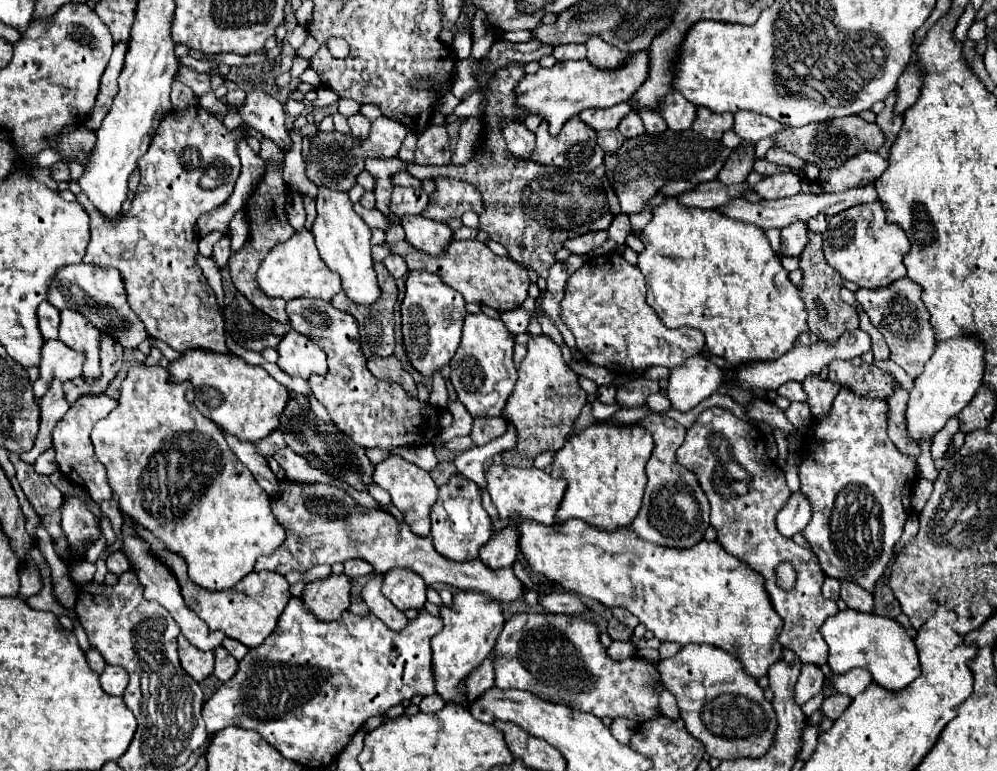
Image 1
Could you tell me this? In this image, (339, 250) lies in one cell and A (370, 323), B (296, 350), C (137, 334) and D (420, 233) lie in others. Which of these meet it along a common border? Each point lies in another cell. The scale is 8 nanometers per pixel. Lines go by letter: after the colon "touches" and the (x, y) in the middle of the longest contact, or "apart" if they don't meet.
A: touches (378, 287)
B: apart
C: apart
D: apart

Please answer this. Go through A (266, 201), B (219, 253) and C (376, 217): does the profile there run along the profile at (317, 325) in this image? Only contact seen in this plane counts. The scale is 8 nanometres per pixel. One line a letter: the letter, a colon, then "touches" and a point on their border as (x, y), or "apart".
A: touches (286, 312)
B: apart
C: apart

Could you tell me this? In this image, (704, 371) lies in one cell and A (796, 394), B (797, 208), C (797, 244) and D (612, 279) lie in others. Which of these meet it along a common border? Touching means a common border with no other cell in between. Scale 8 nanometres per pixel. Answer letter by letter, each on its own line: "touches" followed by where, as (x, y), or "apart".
A: apart
B: apart
C: apart
D: touches (686, 360)

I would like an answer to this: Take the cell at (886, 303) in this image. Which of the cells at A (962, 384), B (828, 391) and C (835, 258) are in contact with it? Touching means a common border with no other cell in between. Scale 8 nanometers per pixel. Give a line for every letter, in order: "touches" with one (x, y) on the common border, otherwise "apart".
A: touches (926, 362)
B: apart
C: touches (882, 287)

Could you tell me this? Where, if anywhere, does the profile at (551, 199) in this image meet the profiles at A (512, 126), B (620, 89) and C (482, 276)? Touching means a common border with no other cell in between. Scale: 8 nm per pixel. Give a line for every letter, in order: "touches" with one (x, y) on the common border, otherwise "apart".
A: touches (504, 138)
B: touches (515, 96)
C: touches (518, 262)

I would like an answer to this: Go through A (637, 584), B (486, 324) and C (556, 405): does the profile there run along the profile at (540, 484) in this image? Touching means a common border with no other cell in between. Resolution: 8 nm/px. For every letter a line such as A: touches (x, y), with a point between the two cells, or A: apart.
A: touches (525, 518)
B: apart
C: touches (512, 465)

